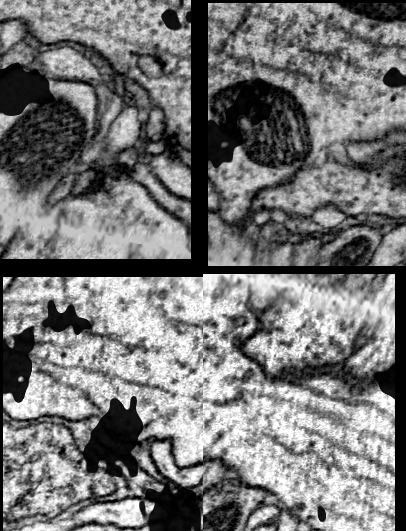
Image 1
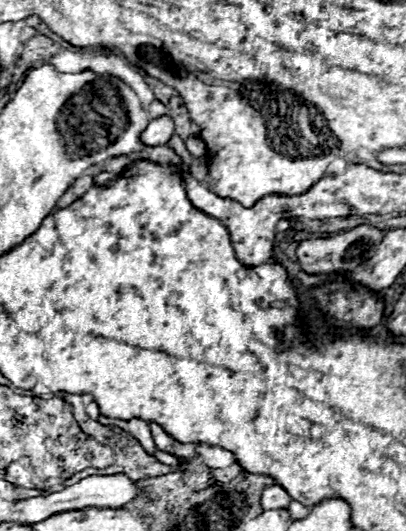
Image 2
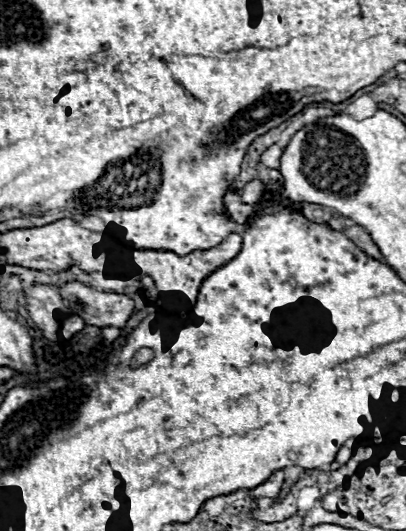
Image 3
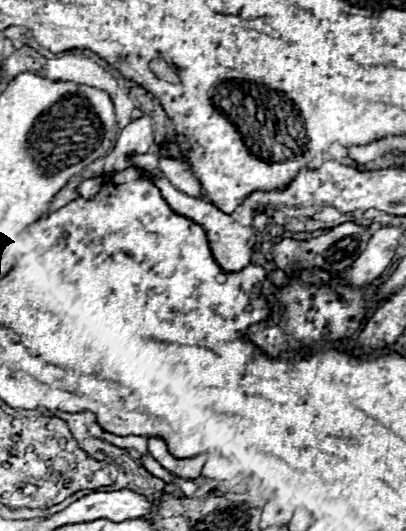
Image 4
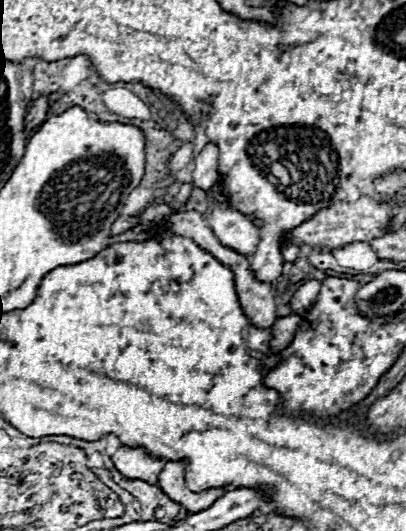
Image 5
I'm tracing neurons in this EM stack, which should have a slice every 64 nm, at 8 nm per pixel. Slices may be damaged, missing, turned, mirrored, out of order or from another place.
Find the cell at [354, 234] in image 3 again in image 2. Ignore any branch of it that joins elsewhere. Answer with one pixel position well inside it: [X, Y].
[80, 188]

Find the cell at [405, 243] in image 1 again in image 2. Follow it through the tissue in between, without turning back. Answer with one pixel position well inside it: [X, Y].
[381, 272]

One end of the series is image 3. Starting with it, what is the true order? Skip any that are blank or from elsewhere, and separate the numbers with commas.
3, 2, 4, 1, 5

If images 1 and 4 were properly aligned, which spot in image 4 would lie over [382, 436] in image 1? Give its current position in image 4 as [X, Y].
[381, 422]

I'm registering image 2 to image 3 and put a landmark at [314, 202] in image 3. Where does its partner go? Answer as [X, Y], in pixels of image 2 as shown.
[115, 155]

